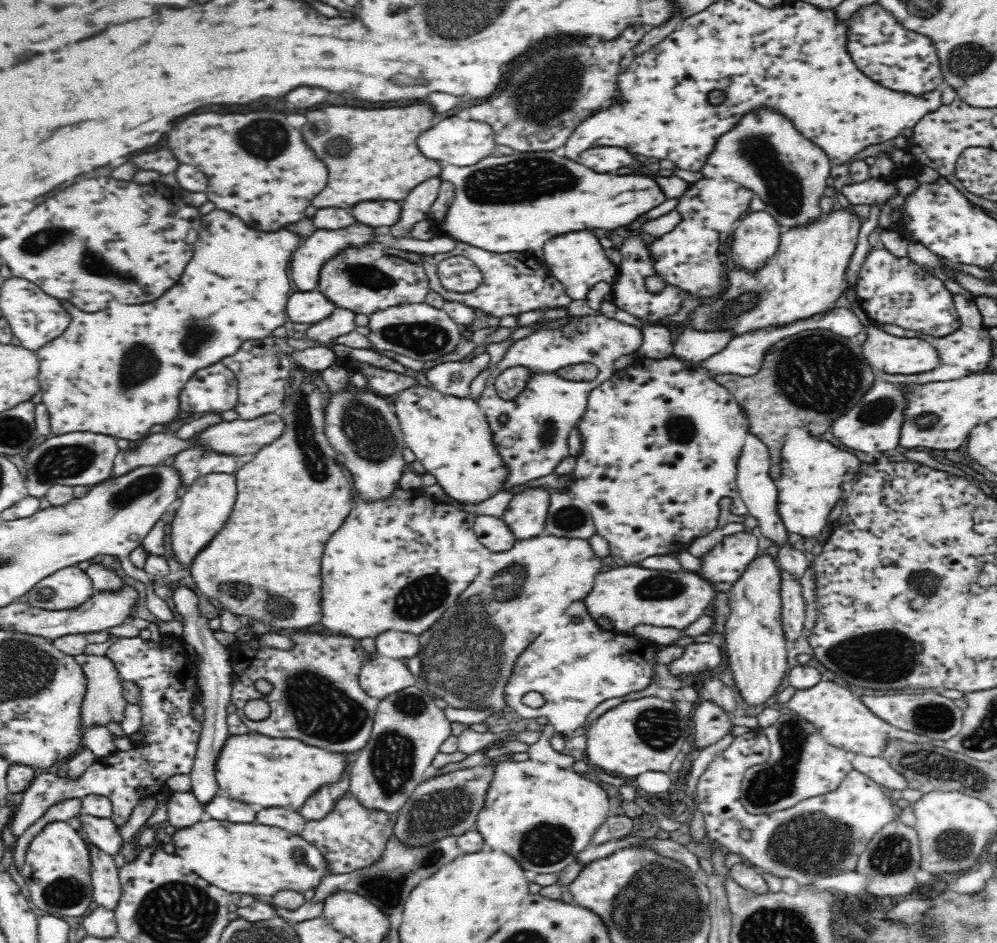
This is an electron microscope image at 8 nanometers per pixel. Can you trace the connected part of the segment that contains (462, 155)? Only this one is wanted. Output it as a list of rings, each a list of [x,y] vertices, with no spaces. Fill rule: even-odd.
[[[450,116],[450,118],[440,120],[438,124],[434,124],[428,132],[424,132],[424,136],[420,136],[418,146],[426,158],[434,158],[442,167],[448,165],[472,166],[486,157],[493,156],[497,148],[493,128],[488,123],[471,118],[464,120],[458,116]]]

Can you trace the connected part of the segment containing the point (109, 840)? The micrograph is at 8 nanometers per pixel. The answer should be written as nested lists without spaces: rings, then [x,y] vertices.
[[[80,814],[78,819],[86,833],[87,841],[112,857],[120,854],[123,838],[120,829],[111,818]]]

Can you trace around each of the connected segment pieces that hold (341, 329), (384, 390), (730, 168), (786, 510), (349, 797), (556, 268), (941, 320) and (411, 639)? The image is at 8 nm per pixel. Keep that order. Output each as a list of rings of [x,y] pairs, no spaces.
[[[336,307],[328,318],[313,324],[306,332],[305,338],[330,344],[334,338],[354,331],[355,312]]]
[[[374,365],[356,366],[356,368],[368,376],[368,388],[374,390],[374,393],[379,396],[390,396],[390,394],[396,394],[400,390],[407,390],[410,386],[418,385],[418,382],[410,376],[388,372],[384,369],[375,368]]]
[[[768,107],[752,110],[748,116],[744,116],[744,120],[736,122],[729,132],[720,136],[711,156],[699,171],[704,178],[712,177],[712,180],[718,182],[732,182],[756,192],[767,204],[765,211],[776,219],[782,228],[781,232],[784,232],[788,228],[806,226],[823,216],[819,204],[824,196],[824,188],[827,187],[826,178],[830,176],[832,164],[828,155],[820,152],[820,148],[810,139],[804,140],[804,135],[800,131],[796,132],[796,127],[792,128],[792,124],[784,120],[784,115],[780,116],[780,112],[768,110]]]
[[[791,428],[781,448],[781,475],[775,480],[778,501],[777,511],[787,531],[803,538],[818,536],[830,524],[828,516],[843,495],[842,484],[856,476],[860,460],[826,440],[816,440],[807,428]]]
[[[348,791],[336,798],[334,808],[324,818],[306,820],[300,836],[320,850],[331,866],[330,874],[341,875],[378,862],[393,836],[393,822],[391,814],[369,810]]]
[[[586,228],[583,231],[554,236],[544,243],[540,253],[541,259],[564,285],[565,291],[572,300],[584,300],[588,290],[598,282],[608,283],[612,287],[618,279],[619,265],[610,262],[605,254],[605,248],[600,245],[598,239],[592,229]]]
[[[886,249],[873,250],[857,273],[856,298],[872,322],[894,324],[938,338],[952,334],[960,326],[952,293],[942,285],[941,278],[920,267],[910,257],[897,258]]]
[[[388,631],[375,639],[376,655],[403,661],[420,652],[419,637],[406,632]]]

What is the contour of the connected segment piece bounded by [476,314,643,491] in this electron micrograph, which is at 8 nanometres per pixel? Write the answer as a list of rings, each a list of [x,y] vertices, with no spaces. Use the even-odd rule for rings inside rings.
[[[604,314],[597,316],[583,316],[575,322],[570,322],[566,326],[558,329],[538,329],[526,338],[517,340],[506,352],[506,356],[500,360],[499,364],[491,371],[486,382],[486,388],[481,396],[476,400],[484,412],[485,419],[488,420],[489,429],[493,433],[493,444],[497,448],[497,454],[501,457],[506,466],[506,478],[504,480],[504,491],[512,486],[524,484],[526,480],[536,480],[551,472],[566,457],[570,457],[568,437],[570,432],[577,428],[577,423],[586,412],[588,396],[600,384],[610,379],[616,374],[614,363],[624,355],[631,355],[638,351],[643,341],[641,328],[634,325],[622,323],[618,320],[606,317]],[[590,363],[598,368],[596,379],[589,382],[574,382],[562,379],[558,376],[558,370],[574,364]],[[514,366],[526,366],[531,371],[531,378],[528,380],[526,388],[518,394],[512,401],[504,401],[498,396],[495,390],[495,381],[498,375],[504,370]],[[501,415],[507,418],[506,423],[500,422]]]

